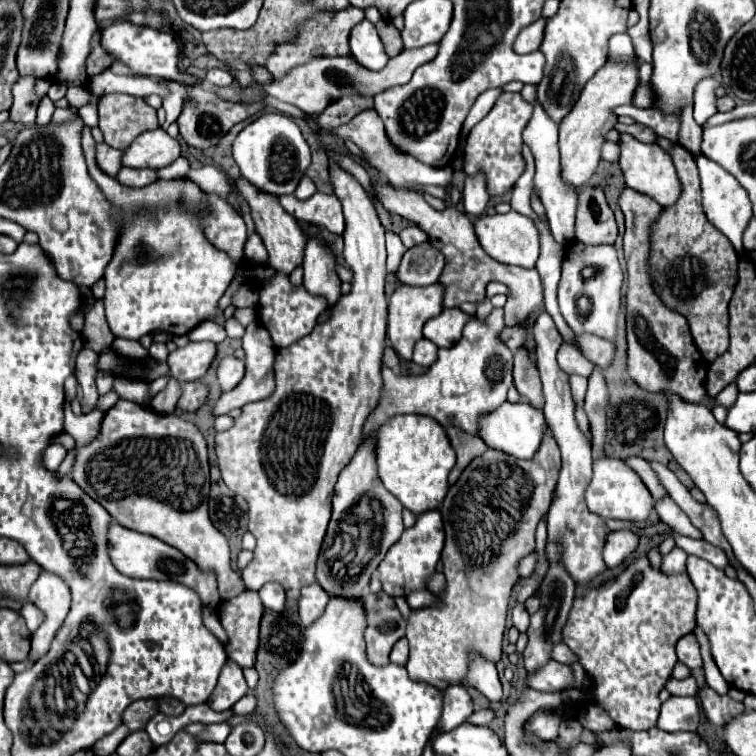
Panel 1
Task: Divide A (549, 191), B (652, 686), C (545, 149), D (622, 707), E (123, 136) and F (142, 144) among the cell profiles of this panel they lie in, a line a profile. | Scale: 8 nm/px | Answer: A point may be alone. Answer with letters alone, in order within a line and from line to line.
A C
B D
E
F

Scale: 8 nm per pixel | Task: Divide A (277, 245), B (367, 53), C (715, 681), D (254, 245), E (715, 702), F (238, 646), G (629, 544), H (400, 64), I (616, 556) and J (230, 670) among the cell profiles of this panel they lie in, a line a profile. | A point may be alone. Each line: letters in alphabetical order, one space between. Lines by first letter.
A
B
C
D
E
F
G I
H
J

